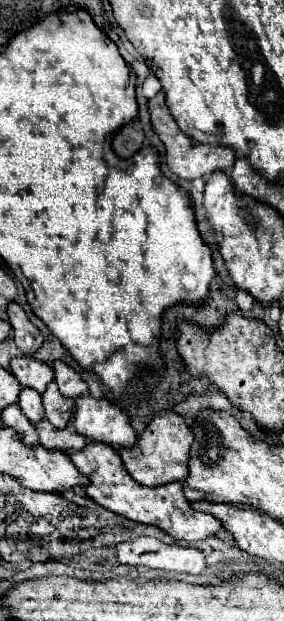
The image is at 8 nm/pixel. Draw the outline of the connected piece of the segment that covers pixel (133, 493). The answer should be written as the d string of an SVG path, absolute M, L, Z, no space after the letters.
M88 443L82 451L70 455L70 459L80 469L80 473L90 477L90 487L86 487L88 497L92 497L102 507L106 507L130 521L154 525L154 527L166 531L172 539L188 541L188 543L208 539L222 529L222 521L218 521L214 515L200 513L190 507L190 501L184 497L182 483L168 483L168 485L160 485L160 487L144 487L144 485L136 483L128 475L118 451L106 443Z

